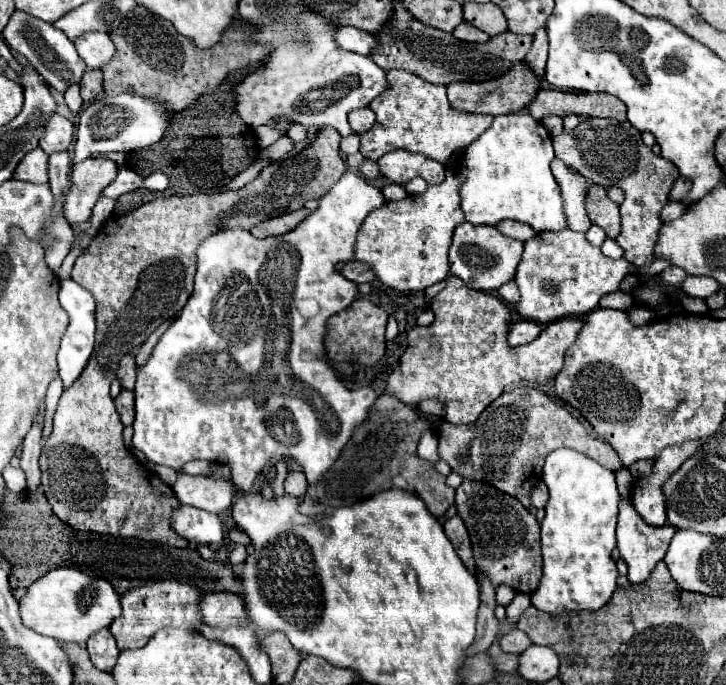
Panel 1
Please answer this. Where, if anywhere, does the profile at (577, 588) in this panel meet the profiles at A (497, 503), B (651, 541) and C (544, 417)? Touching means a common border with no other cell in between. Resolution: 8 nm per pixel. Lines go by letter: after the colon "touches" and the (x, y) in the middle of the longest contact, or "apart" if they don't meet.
A: touches (541, 558)
B: touches (617, 522)
C: touches (576, 451)

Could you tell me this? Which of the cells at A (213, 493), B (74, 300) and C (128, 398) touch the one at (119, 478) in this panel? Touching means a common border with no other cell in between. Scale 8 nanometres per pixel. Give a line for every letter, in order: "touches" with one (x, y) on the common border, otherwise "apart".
A: touches (174, 495)
B: touches (95, 328)
C: touches (118, 414)

